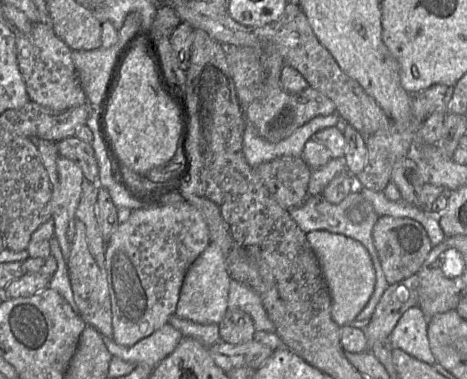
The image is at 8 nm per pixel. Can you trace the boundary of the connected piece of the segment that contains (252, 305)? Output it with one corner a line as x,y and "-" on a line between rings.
234,279
230,282
228,309
239,309
249,314
256,331
275,332
260,296
249,286

